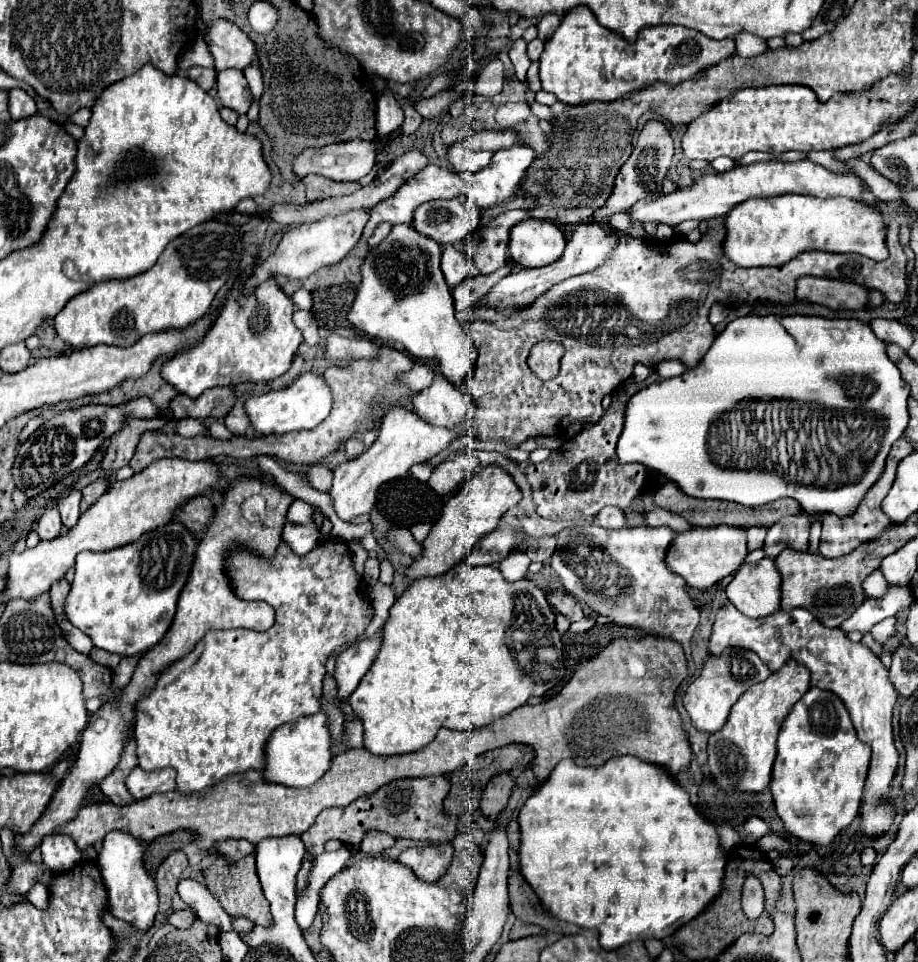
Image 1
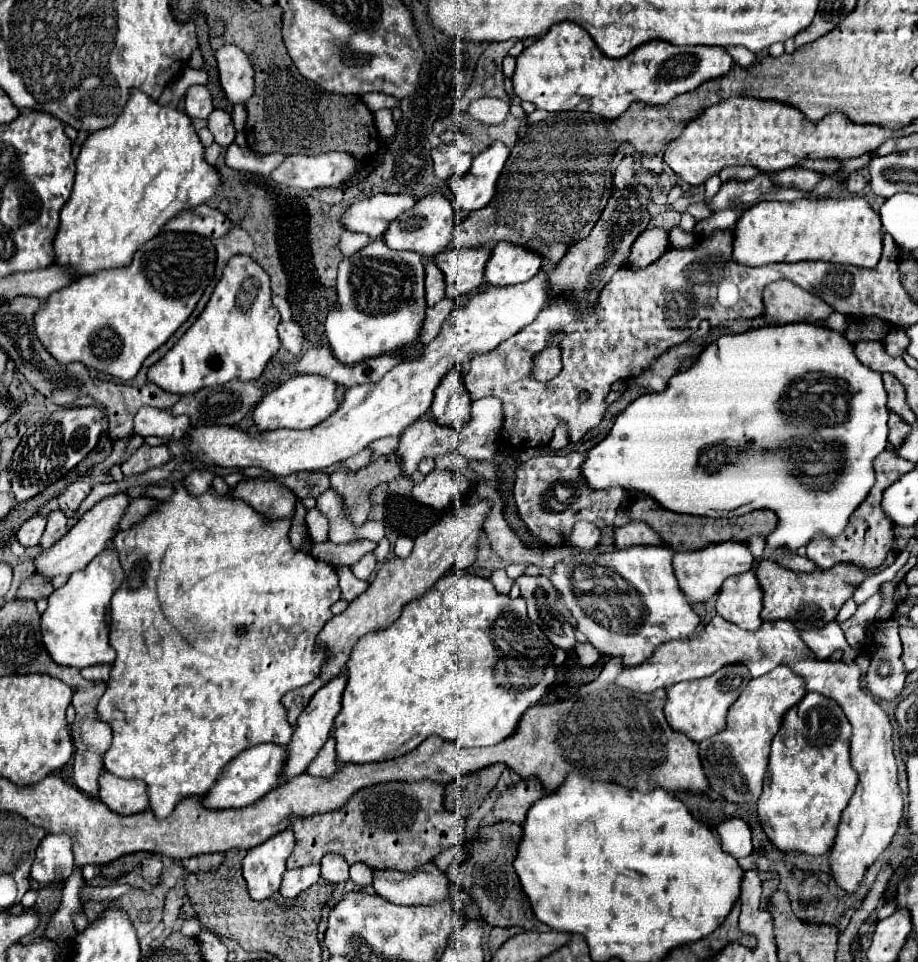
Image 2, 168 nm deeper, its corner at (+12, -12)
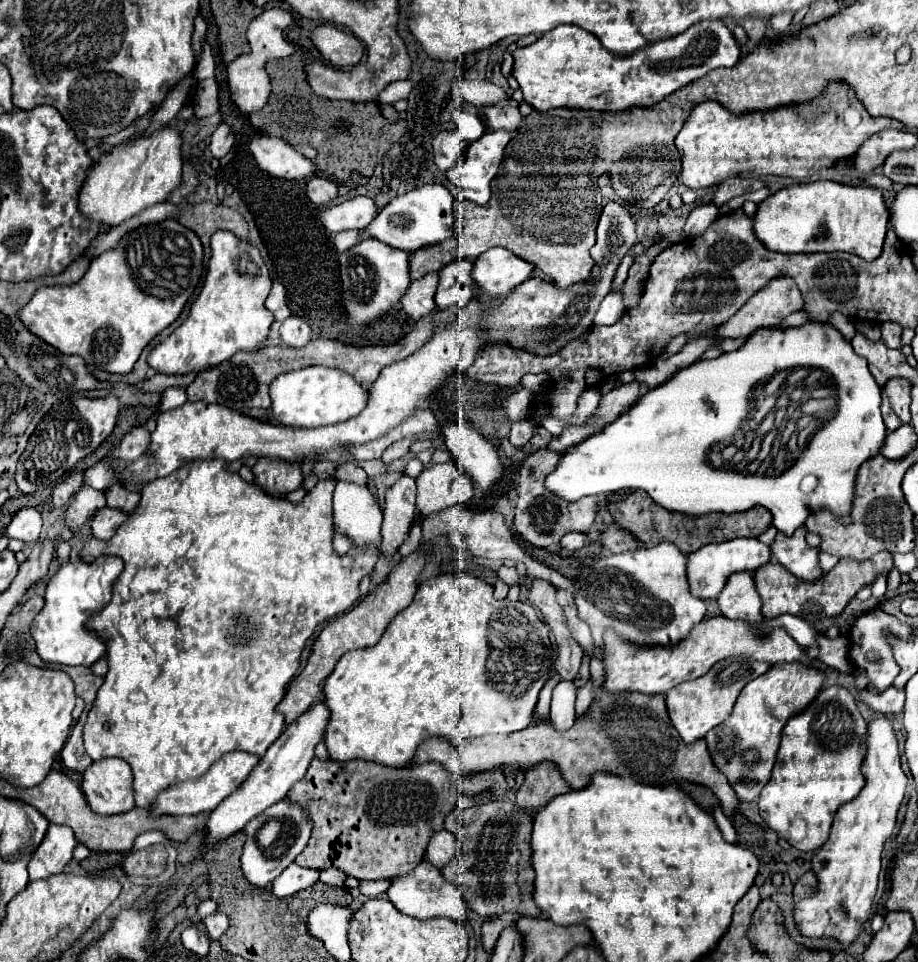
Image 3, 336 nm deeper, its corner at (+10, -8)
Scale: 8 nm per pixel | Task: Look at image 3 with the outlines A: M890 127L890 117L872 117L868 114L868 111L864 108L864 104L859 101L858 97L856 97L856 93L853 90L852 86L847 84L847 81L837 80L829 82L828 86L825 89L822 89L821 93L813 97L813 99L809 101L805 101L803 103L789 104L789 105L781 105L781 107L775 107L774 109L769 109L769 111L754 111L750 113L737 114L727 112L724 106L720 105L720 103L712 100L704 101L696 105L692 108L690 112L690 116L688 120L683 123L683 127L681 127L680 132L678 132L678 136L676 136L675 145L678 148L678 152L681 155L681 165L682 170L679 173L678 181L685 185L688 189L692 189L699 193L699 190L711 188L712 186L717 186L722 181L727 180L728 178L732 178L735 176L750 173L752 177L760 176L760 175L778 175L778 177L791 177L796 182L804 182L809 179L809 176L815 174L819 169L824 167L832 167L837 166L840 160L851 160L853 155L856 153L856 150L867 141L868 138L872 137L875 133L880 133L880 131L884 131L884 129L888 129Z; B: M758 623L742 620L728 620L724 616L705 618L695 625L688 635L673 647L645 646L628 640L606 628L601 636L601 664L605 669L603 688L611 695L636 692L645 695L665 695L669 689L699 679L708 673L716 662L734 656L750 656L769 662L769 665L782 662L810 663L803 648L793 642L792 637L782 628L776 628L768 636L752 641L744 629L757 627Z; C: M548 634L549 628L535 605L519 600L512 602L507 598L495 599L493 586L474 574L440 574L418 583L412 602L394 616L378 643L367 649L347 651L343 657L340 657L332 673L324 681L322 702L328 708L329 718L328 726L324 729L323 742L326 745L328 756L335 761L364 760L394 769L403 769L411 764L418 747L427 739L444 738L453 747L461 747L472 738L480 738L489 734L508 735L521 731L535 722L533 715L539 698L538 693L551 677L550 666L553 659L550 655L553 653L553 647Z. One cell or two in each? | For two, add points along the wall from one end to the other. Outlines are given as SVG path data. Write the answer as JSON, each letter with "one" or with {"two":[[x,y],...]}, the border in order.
{"A":"one","B":"one","C":"one"}

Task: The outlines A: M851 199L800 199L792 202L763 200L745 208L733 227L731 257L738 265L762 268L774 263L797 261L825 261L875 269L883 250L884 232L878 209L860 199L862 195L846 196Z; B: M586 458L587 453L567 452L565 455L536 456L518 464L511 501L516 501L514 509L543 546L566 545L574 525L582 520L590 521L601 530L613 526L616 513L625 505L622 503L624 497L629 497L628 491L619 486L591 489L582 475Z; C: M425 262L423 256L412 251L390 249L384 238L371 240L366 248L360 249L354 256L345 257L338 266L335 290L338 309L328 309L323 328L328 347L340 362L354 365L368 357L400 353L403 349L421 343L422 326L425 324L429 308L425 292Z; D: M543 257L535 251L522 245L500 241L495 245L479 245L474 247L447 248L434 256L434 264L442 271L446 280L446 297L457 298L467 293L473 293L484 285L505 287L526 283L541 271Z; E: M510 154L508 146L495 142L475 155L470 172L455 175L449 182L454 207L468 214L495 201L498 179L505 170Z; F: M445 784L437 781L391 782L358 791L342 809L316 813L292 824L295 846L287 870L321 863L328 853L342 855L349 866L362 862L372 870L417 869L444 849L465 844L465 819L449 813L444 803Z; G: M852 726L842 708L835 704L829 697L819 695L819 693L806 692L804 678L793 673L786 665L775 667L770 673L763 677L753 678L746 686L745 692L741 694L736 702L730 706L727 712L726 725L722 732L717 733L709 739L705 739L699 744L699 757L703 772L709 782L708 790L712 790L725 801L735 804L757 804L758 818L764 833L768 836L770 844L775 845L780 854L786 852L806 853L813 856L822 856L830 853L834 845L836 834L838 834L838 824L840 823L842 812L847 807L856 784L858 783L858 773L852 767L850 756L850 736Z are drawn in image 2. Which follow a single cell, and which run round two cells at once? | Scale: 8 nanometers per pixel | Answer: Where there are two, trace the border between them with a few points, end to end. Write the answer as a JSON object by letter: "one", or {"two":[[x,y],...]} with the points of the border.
{"A":"one","B":"one","C":"one","D":{"two":[[492,245],[484,269],[484,281],[486,284]]},"E":"one","F":"one","G":{"two":[[806,692],[783,715],[780,726],[770,741],[768,762],[757,803]]}}

